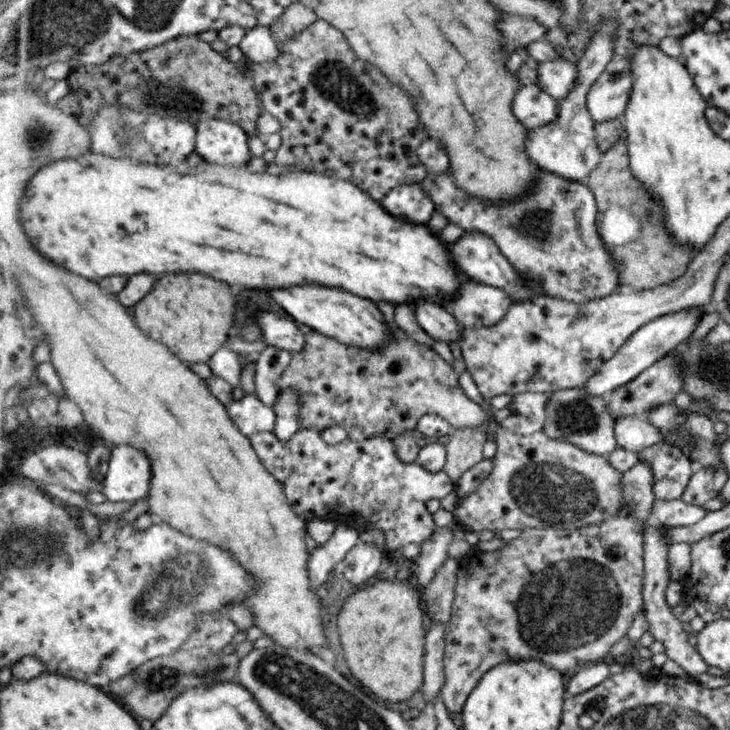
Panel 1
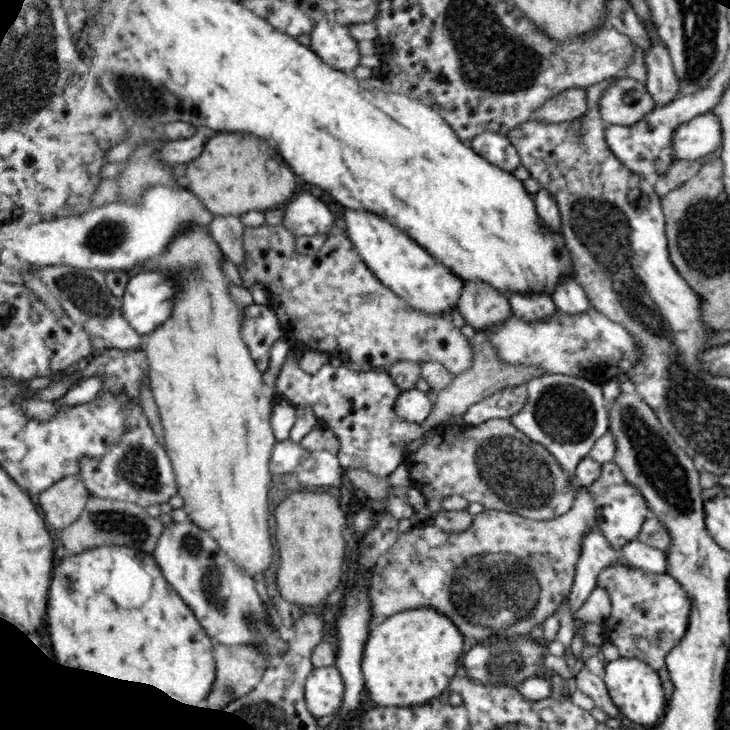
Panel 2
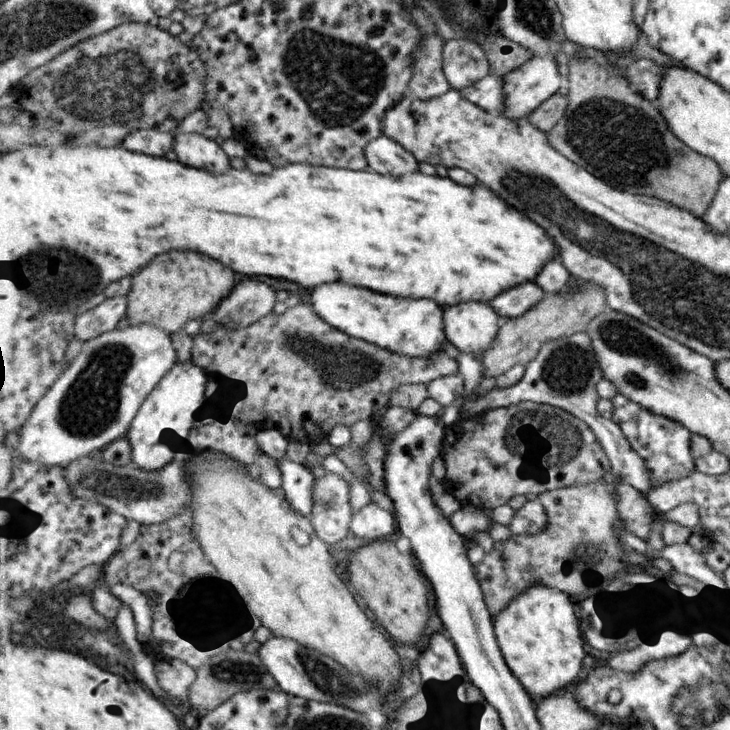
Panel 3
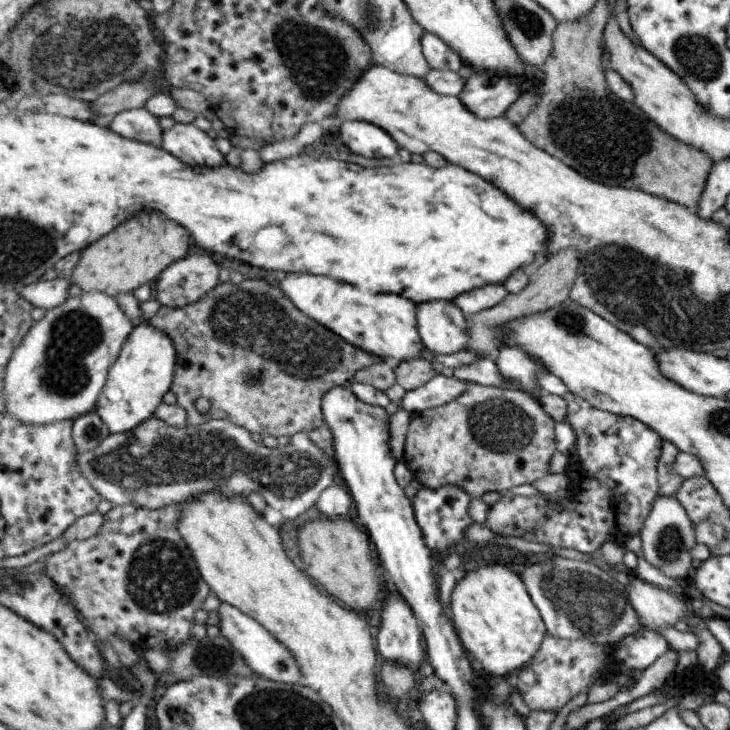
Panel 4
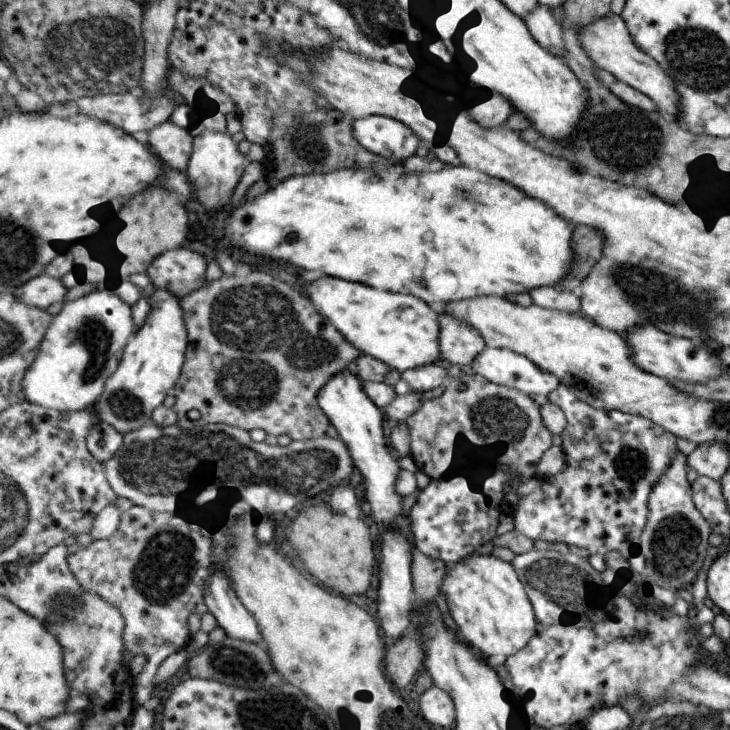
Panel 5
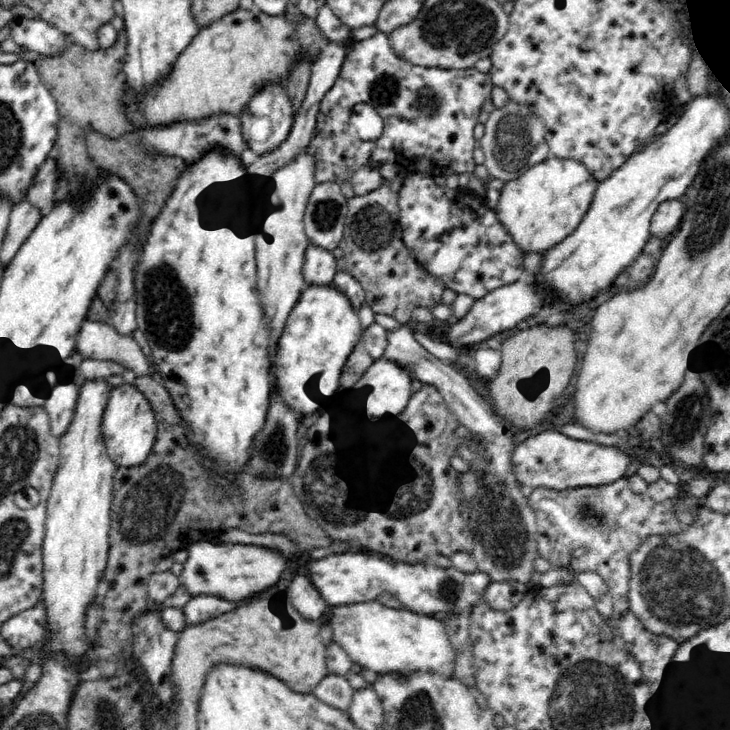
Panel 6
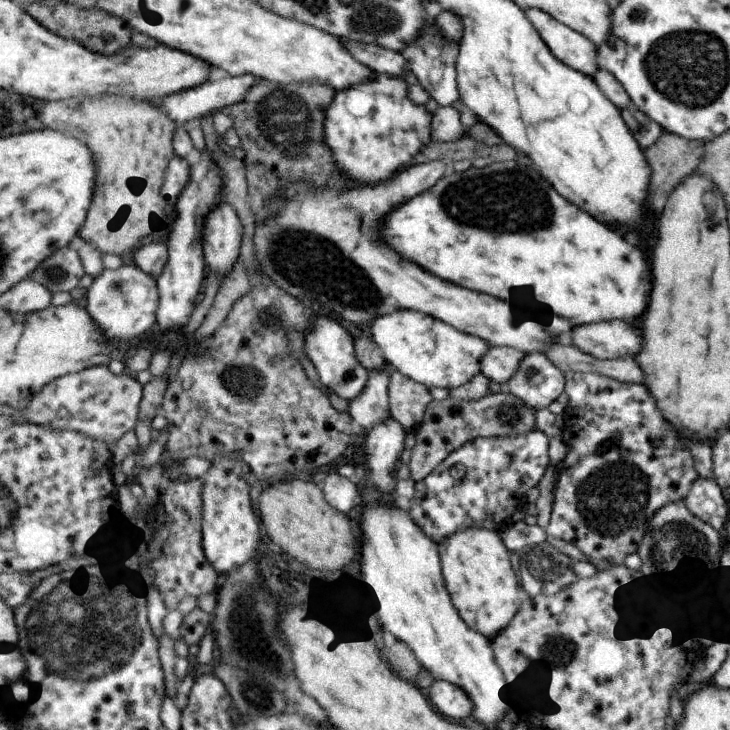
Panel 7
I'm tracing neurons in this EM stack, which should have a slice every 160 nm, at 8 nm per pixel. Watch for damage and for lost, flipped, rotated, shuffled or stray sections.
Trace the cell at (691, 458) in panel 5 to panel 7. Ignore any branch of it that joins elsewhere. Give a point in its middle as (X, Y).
(729, 452)

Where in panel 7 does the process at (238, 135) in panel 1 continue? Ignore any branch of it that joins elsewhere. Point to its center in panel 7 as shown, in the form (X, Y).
(223, 232)

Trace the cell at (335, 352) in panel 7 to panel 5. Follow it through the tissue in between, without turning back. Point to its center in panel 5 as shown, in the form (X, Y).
(361, 422)

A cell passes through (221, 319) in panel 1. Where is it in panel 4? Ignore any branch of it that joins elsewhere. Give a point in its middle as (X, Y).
(137, 255)

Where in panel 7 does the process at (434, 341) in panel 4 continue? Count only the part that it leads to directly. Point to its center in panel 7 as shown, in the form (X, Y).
(500, 365)

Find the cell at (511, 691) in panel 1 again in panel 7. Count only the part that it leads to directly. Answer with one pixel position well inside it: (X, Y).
(478, 566)

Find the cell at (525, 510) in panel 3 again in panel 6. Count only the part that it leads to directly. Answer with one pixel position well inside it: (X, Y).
(429, 112)

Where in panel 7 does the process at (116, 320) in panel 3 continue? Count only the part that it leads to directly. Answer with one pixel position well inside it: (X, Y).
(29, 297)

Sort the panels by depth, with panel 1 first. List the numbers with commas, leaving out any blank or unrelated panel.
1, 2, 3, 4, 5, 6, 7

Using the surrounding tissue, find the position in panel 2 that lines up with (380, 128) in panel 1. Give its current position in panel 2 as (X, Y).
(488, 77)

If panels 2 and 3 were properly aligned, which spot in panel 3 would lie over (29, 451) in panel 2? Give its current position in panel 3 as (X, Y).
(105, 643)

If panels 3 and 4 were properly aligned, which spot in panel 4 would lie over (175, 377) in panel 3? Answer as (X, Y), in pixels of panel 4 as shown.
(137, 354)

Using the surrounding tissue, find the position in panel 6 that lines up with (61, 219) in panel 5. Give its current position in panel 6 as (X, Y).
(290, 706)

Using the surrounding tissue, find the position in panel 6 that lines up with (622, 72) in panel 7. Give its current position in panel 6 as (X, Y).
(9, 199)

